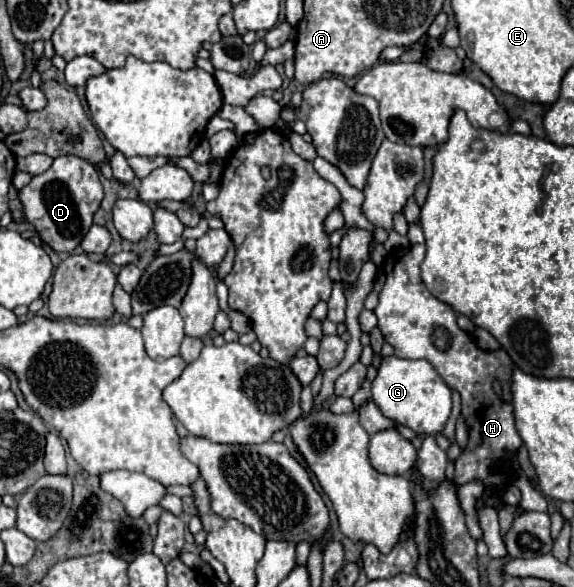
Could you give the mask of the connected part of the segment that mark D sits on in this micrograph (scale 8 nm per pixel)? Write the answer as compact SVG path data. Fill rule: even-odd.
M59 156L47 172L33 176L33 180L19 192L19 198L25 210L25 220L35 226L41 240L55 252L69 254L93 226L93 214L103 200L103 186L99 182L97 168L89 162L77 156Z

